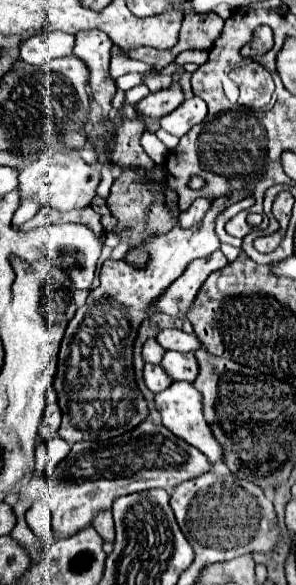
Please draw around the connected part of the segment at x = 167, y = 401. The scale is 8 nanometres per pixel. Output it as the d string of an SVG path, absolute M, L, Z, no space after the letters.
M177 381L173 385L169 385L169 389L163 389L161 393L155 393L155 407L161 413L163 425L177 437L185 439L189 445L195 445L201 453L207 455L207 459L215 465L221 461L221 447L215 441L207 421L203 419L203 411L201 411L201 393L185 381Z

